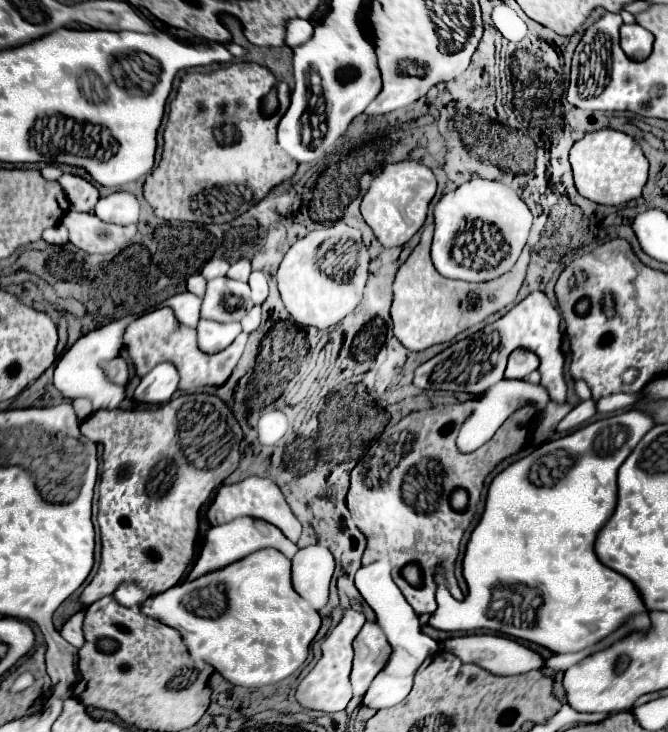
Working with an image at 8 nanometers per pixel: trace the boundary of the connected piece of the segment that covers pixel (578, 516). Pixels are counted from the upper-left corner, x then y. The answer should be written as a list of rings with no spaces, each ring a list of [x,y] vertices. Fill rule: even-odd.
[[[626,410],[622,414],[588,424],[564,438],[548,440],[530,456],[514,462],[492,480],[484,514],[468,540],[464,556],[464,578],[468,582],[464,610],[468,610],[468,618],[456,618],[456,622],[448,622],[448,632],[452,626],[456,626],[456,632],[494,630],[534,642],[554,654],[564,654],[578,652],[600,642],[620,628],[630,616],[646,612],[636,586],[626,576],[610,570],[596,558],[594,540],[616,508],[616,472],[620,464],[652,426],[652,418],[642,410]],[[518,584],[526,586],[526,600],[516,600]],[[520,602],[526,606],[526,626],[520,626]]]

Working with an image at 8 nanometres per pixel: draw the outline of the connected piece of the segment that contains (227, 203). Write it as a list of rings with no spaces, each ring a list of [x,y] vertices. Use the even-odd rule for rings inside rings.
[[[238,62],[238,64],[232,64],[232,66],[226,66],[226,68],[220,68],[212,74],[200,74],[200,72],[188,72],[180,78],[180,88],[178,88],[178,94],[176,98],[172,100],[170,104],[170,114],[168,114],[168,124],[166,124],[166,130],[164,130],[164,154],[162,154],[162,160],[158,164],[156,170],[152,170],[148,176],[146,176],[146,182],[144,182],[144,198],[148,200],[148,204],[154,208],[154,214],[162,220],[182,220],[182,222],[200,222],[200,224],[224,224],[224,222],[230,222],[234,220],[236,216],[244,214],[250,210],[250,204],[258,204],[274,186],[282,184],[284,180],[292,178],[296,168],[298,168],[298,162],[294,158],[290,158],[288,154],[284,154],[284,150],[280,150],[278,142],[276,142],[276,126],[280,122],[280,118],[284,116],[284,112],[288,110],[290,106],[290,88],[286,82],[278,80],[272,76],[272,72],[266,68],[266,66],[260,66],[260,64],[250,64],[250,62]],[[276,88],[278,92],[278,106],[276,108],[270,108],[264,104],[264,98],[268,96],[268,92]]]

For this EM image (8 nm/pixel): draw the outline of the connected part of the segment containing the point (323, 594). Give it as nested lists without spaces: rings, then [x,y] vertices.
[[[306,546],[292,558],[292,584],[316,610],[324,608],[334,574],[334,556],[324,546]]]

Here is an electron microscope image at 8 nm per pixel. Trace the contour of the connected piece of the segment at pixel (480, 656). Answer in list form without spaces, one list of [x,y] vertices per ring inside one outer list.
[[[474,634],[474,636],[458,636],[458,638],[446,638],[440,640],[440,646],[448,652],[452,652],[454,656],[458,656],[462,662],[472,662],[482,666],[484,670],[492,672],[492,674],[500,674],[500,676],[508,676],[508,674],[522,674],[528,670],[536,670],[542,668],[544,658],[540,658],[534,650],[508,640],[504,636],[492,636],[492,634]]]

